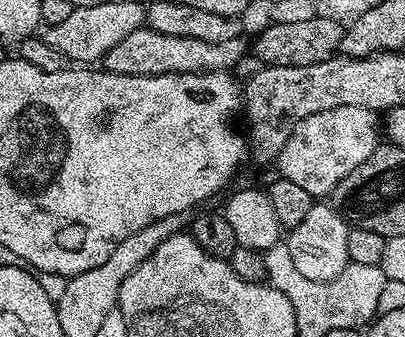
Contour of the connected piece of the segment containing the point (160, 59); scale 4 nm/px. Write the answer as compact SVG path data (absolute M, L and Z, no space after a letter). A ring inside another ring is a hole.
M142 27L126 35L121 42L106 53L102 59L105 72L135 77L176 73L223 73L235 70L235 65L246 53L243 36L226 39L226 43L206 43L205 40L190 39L189 36L162 35L153 29Z

